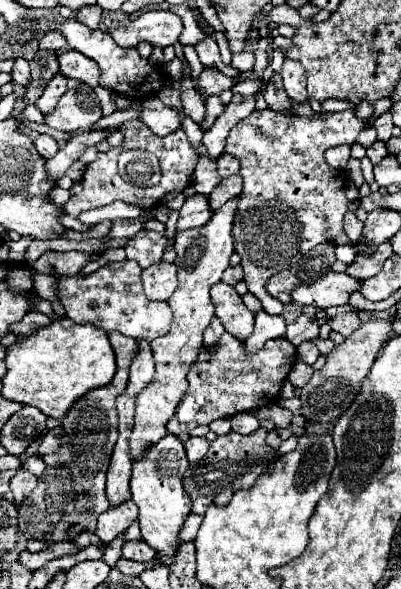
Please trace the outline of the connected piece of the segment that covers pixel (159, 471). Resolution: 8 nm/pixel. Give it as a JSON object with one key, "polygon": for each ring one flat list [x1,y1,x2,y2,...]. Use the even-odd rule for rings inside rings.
{"polygon":[[167,435,157,445,151,445,143,459,133,463,133,477,131,477,131,493,133,503,139,507,139,525,141,535,147,545,151,545,159,555,161,563,171,567,175,553,179,551,179,533,185,525,187,517,191,515,191,499,183,489,183,475,189,467,183,443,173,435]]}

